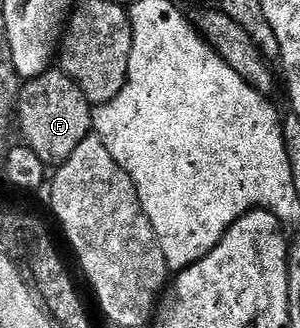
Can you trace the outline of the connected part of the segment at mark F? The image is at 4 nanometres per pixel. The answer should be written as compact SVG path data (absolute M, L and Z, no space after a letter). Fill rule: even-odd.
M61 68L47 69L36 78L26 79L19 87L17 130L23 133L25 145L33 148L48 168L58 168L77 152L77 144L92 133L93 103Z

